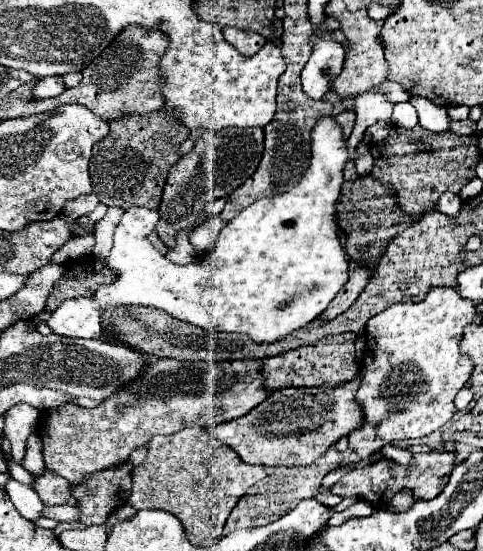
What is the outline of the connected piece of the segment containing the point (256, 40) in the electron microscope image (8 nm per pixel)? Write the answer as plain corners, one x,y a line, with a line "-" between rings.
225,28
223,36
229,44
237,46
239,52
243,52
245,56
253,56
263,48
263,36
255,34
255,32
247,32
247,30
239,30
239,28

